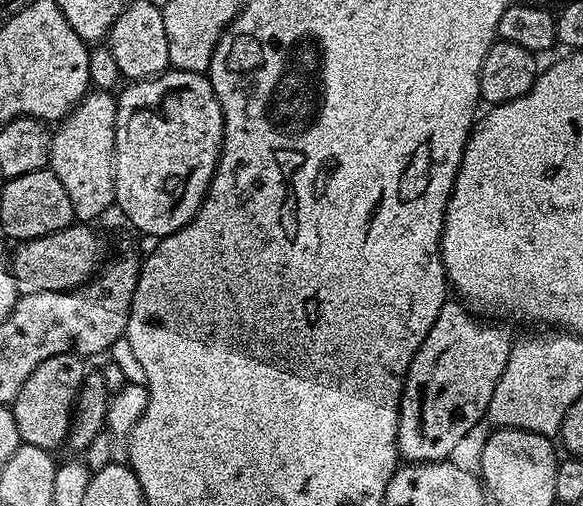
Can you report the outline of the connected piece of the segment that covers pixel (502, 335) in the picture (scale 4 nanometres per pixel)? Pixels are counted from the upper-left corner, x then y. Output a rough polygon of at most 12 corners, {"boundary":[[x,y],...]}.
{"boundary":[[446,300],[405,376],[397,451],[452,458],[515,344]]}

